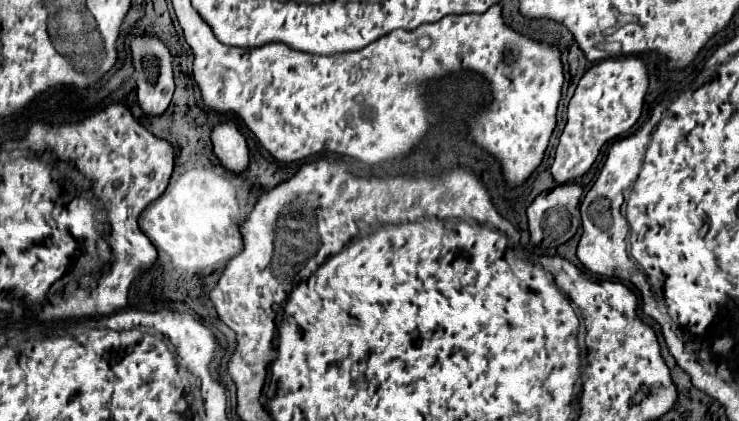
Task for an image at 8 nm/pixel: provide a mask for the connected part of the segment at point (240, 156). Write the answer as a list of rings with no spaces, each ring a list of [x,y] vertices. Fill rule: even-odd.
[[[234,122],[216,126],[212,132],[212,144],[216,158],[228,172],[242,174],[248,168],[248,146]]]

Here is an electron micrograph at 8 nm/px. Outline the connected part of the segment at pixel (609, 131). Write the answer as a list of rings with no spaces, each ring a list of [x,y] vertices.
[[[642,56],[604,60],[584,72],[568,104],[568,122],[560,136],[554,162],[550,168],[556,184],[566,184],[570,180],[580,178],[594,164],[600,148],[608,140],[628,132],[636,124],[642,112],[646,90],[648,60]]]

